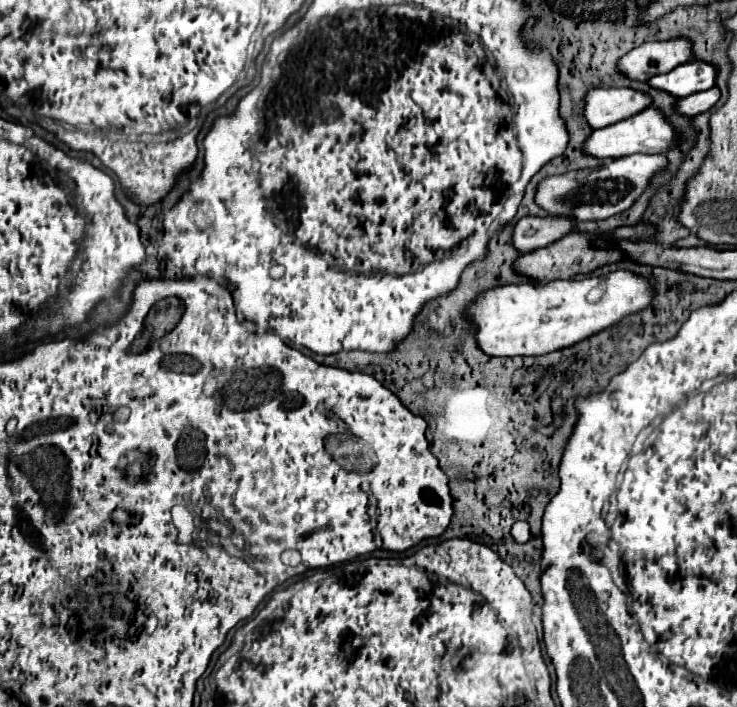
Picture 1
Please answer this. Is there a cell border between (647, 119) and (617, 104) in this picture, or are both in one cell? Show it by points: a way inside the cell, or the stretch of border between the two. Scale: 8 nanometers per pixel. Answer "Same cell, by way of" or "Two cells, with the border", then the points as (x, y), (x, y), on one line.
Two cells, with the border (591, 129), (607, 128), (612, 124), (617, 124), (620, 120), (626, 120), (630, 116), (635, 116), (647, 107), (651, 107)

